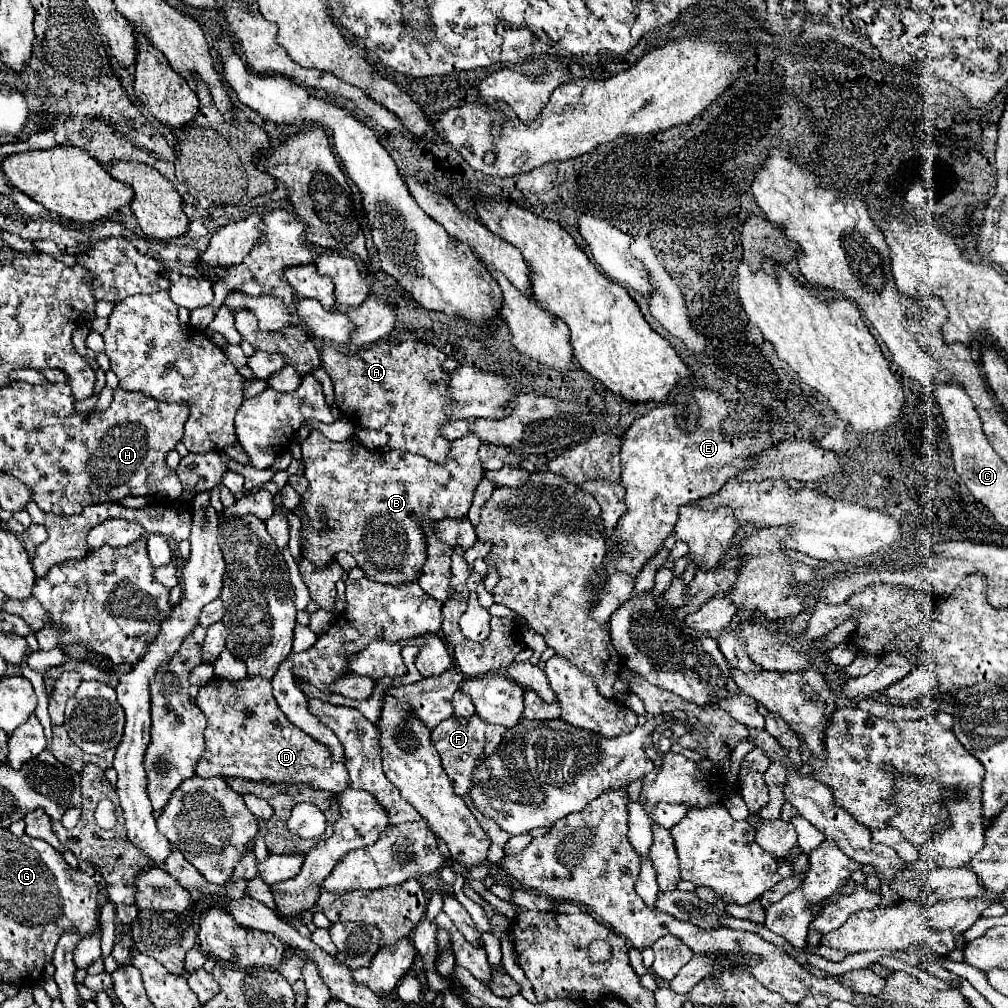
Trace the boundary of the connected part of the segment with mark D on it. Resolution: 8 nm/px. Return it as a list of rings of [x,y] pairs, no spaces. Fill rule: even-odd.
[[[244,677],[240,681],[220,681],[212,679],[206,685],[200,687],[196,705],[206,715],[206,751],[204,757],[196,763],[196,775],[198,777],[244,777],[252,781],[274,781],[274,783],[308,783],[316,789],[326,789],[332,793],[340,793],[348,787],[348,771],[346,765],[332,763],[330,749],[322,743],[308,737],[304,731],[296,729],[286,715],[280,711],[270,681],[264,681],[262,677]]]

